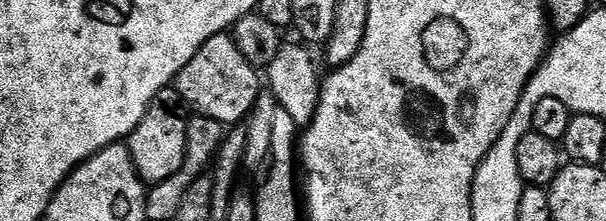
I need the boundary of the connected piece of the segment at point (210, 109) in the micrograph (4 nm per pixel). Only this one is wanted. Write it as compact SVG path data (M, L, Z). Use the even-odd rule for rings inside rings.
M228 32L215 35L195 51L191 63L179 71L175 82L177 94L186 106L198 117L210 117L220 125L232 127L244 122L257 96L263 92L263 81L259 78L259 70L251 67L247 59L243 59L243 51L239 51Z

